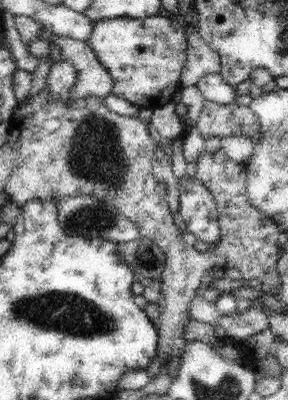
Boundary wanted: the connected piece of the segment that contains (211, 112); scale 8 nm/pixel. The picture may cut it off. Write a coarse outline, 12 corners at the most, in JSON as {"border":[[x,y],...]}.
{"border":[[205,100],[196,127],[204,140],[261,134],[251,107]]}

